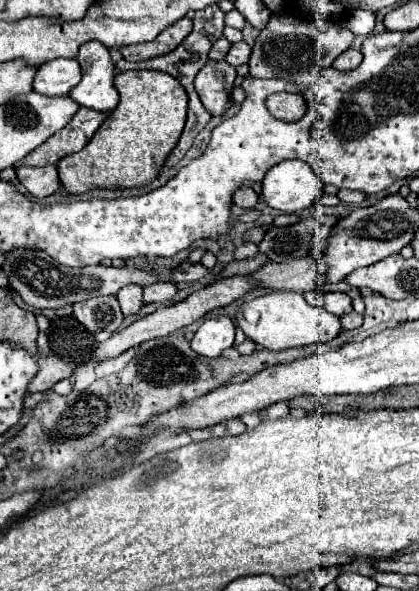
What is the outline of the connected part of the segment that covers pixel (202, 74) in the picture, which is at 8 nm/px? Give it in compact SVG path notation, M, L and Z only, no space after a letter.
M209 61L195 77L195 91L211 115L223 115L231 105L235 67L227 61Z

